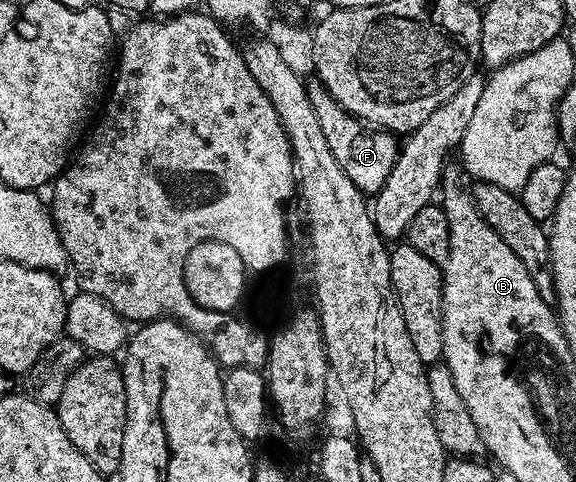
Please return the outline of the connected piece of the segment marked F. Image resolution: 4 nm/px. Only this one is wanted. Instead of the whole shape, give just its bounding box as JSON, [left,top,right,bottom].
[307,81,398,197]

